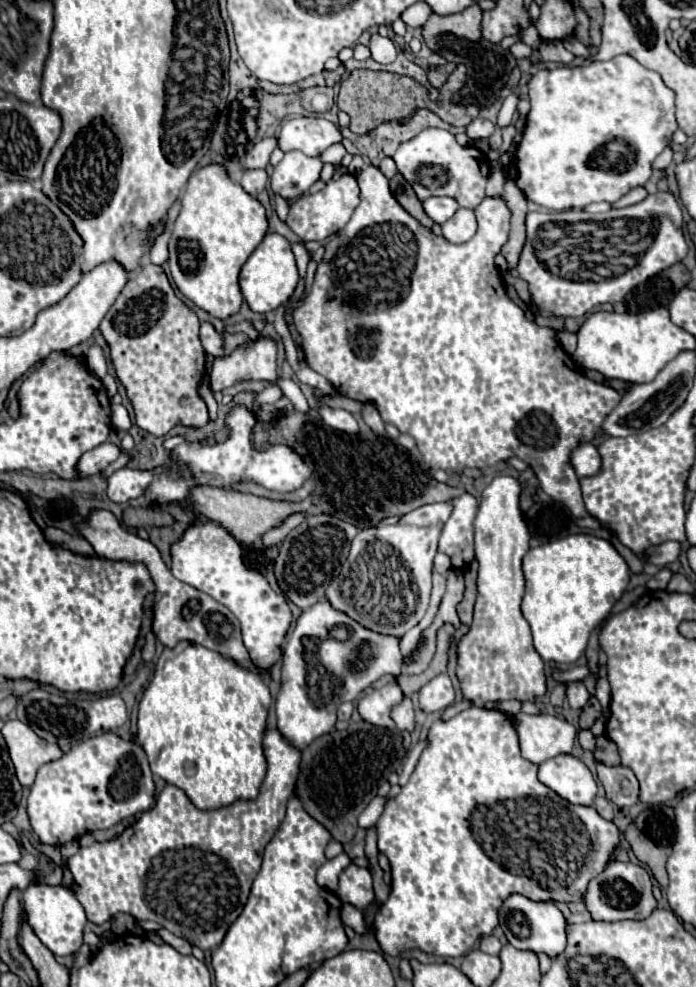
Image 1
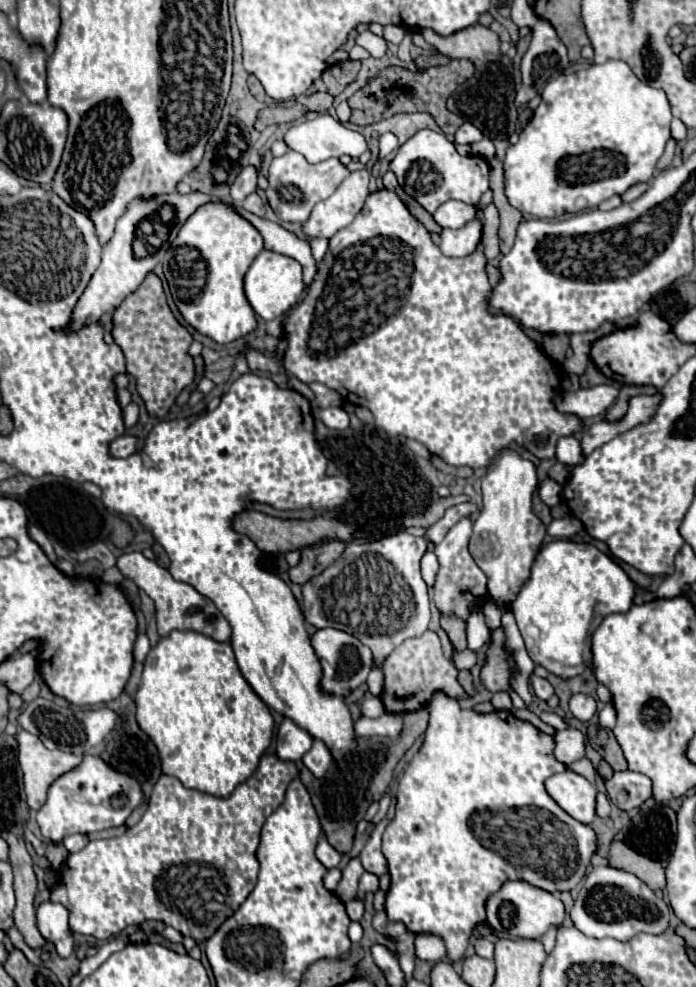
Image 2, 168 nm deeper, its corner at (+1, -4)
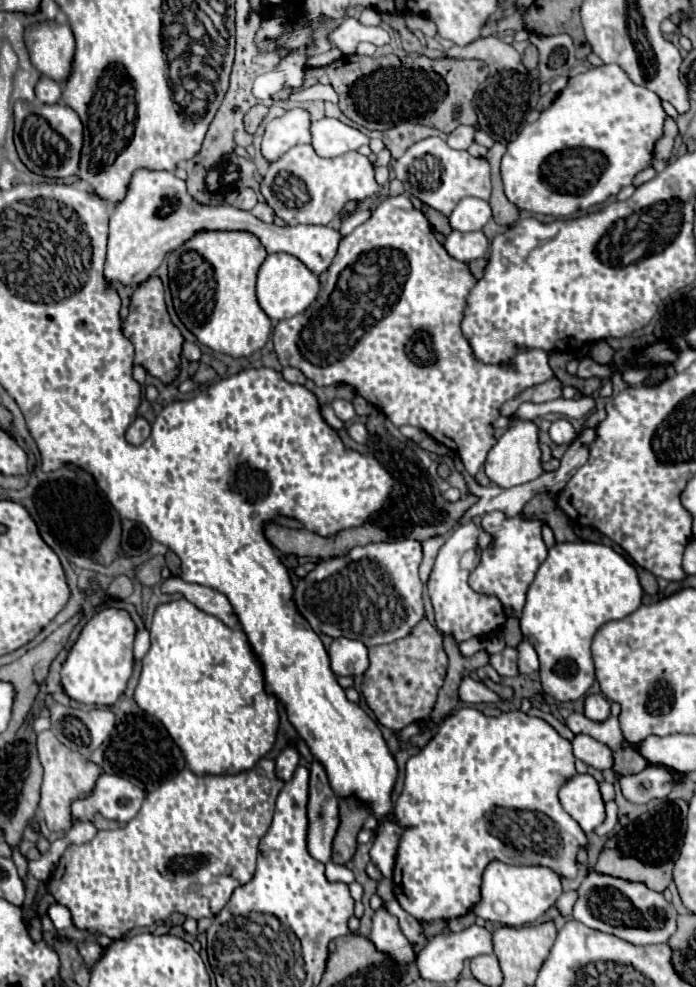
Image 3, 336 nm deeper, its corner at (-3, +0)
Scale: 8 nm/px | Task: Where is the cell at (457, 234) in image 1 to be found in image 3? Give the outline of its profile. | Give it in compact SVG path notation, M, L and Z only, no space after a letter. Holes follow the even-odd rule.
M454 230L450 236L446 236L444 248L452 258L456 258L460 262L470 262L470 260L486 256L488 240L486 240L486 236L482 232L462 234L462 232Z

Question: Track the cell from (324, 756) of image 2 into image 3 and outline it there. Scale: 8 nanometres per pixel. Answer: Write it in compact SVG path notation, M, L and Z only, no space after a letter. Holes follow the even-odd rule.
M312 762L310 768L310 794L308 794L308 852L318 862L326 864L332 852L332 840L336 836L338 798L328 784L328 776L320 762Z

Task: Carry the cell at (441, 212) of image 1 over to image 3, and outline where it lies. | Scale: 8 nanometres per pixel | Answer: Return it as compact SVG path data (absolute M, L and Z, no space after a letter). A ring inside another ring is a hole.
M464 198L450 214L450 226L458 232L476 232L492 218L490 204L480 198Z

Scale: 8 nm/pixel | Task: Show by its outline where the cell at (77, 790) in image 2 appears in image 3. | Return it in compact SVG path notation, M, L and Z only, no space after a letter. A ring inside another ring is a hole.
M102 774L96 782L94 794L86 800L74 802L72 816L78 822L86 822L92 820L96 812L100 812L106 818L128 822L138 814L144 796L146 794L140 788L136 788L132 782L120 776Z

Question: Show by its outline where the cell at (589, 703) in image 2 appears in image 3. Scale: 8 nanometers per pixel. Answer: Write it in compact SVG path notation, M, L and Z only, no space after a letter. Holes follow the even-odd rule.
M592 694L586 698L584 714L590 720L606 720L610 716L610 700L604 694Z

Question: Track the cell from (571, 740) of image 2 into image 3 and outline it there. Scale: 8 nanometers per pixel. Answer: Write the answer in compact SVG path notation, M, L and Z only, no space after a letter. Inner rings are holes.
M578 734L574 738L572 746L574 746L574 756L596 770L606 770L606 768L612 768L612 764L614 764L612 750L606 744L598 742L586 734Z

